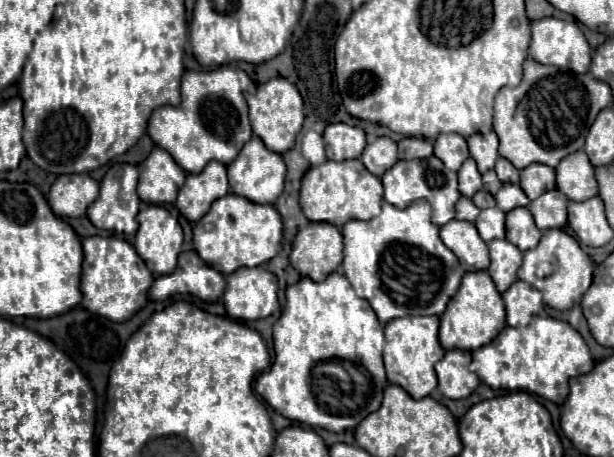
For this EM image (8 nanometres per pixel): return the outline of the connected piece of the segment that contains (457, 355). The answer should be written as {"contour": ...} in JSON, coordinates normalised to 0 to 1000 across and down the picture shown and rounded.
{"contour":[[[730,766],[726,779],[717,792],[710,792],[713,849],[726,871],[762,871],[775,853],[782,832],[772,814],[762,810],[765,783],[769,779],[759,766]]]}

